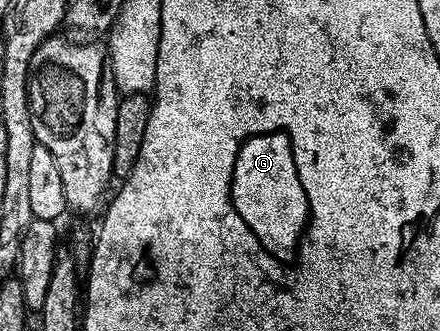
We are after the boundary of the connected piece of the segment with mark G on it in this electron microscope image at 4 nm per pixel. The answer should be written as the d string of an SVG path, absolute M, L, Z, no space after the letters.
M269 131L253 135L242 144L230 182L230 199L234 203L234 211L244 217L244 225L252 229L267 255L283 261L297 256L306 225L310 222L310 206L304 185L300 185L294 147L286 132Z

